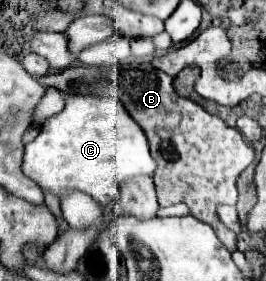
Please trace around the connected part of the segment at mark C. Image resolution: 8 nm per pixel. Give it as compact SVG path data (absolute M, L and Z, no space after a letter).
M65 95L65 107L61 113L51 115L43 125L39 135L25 145L23 157L23 173L31 177L41 189L49 189L55 195L63 195L65 191L77 189L91 195L103 207L113 203L119 197L119 185L131 177L139 175L153 175L155 161L149 153L149 143L145 131L133 117L127 113L119 97L107 95Z

